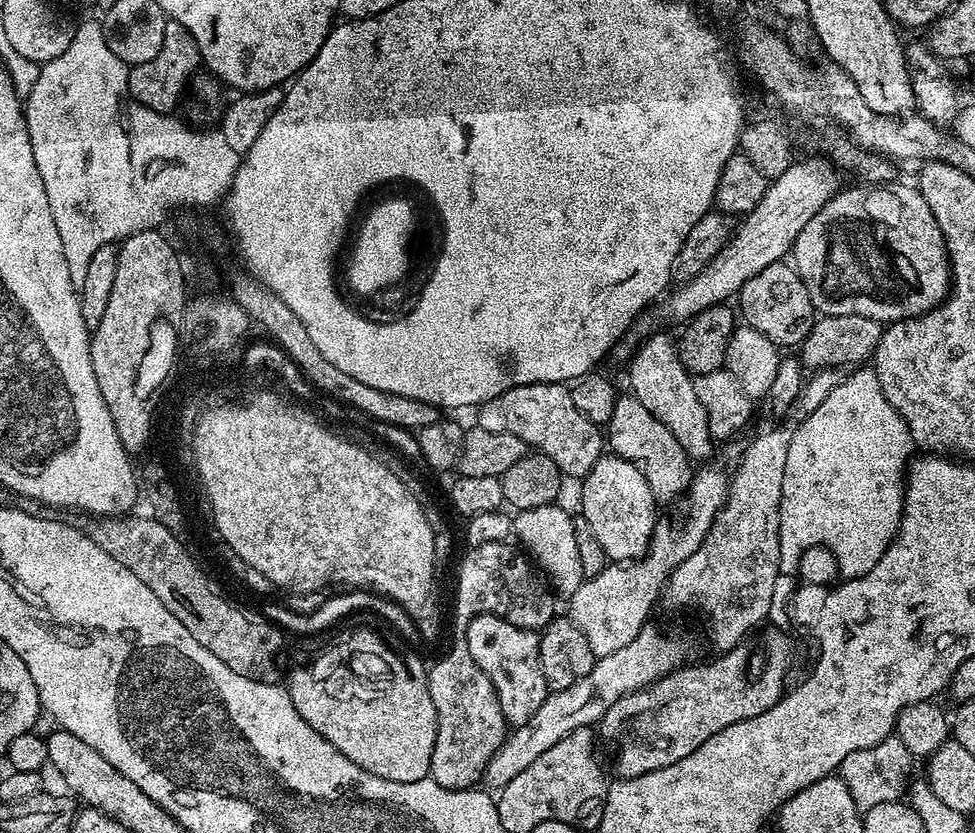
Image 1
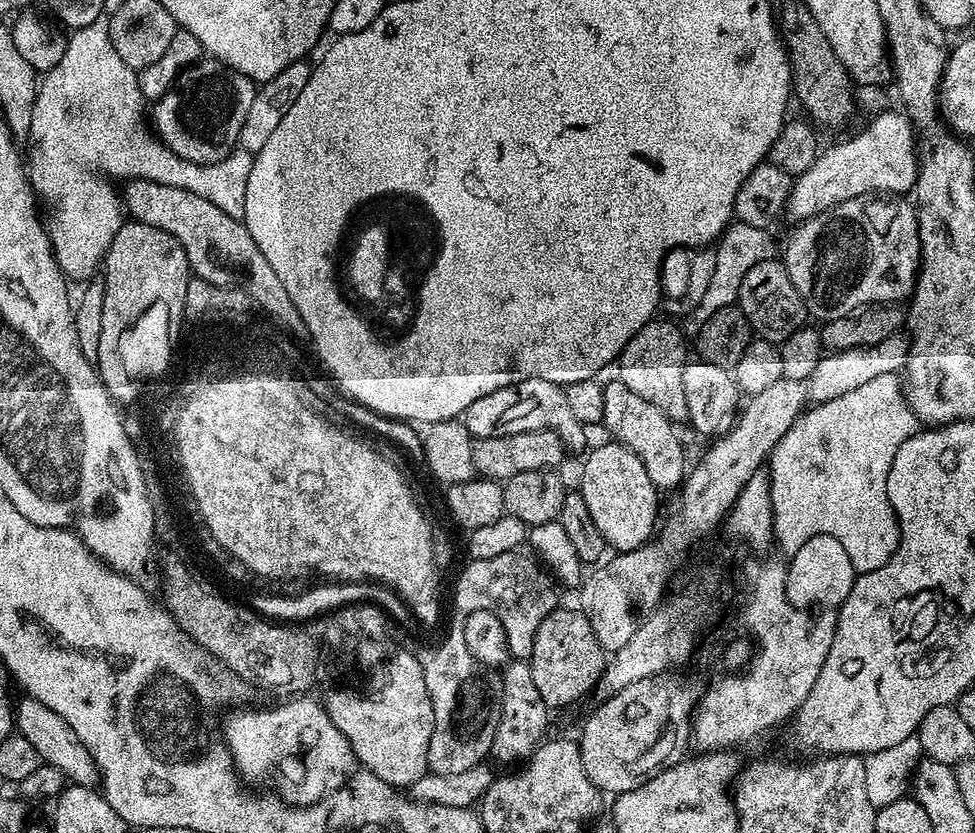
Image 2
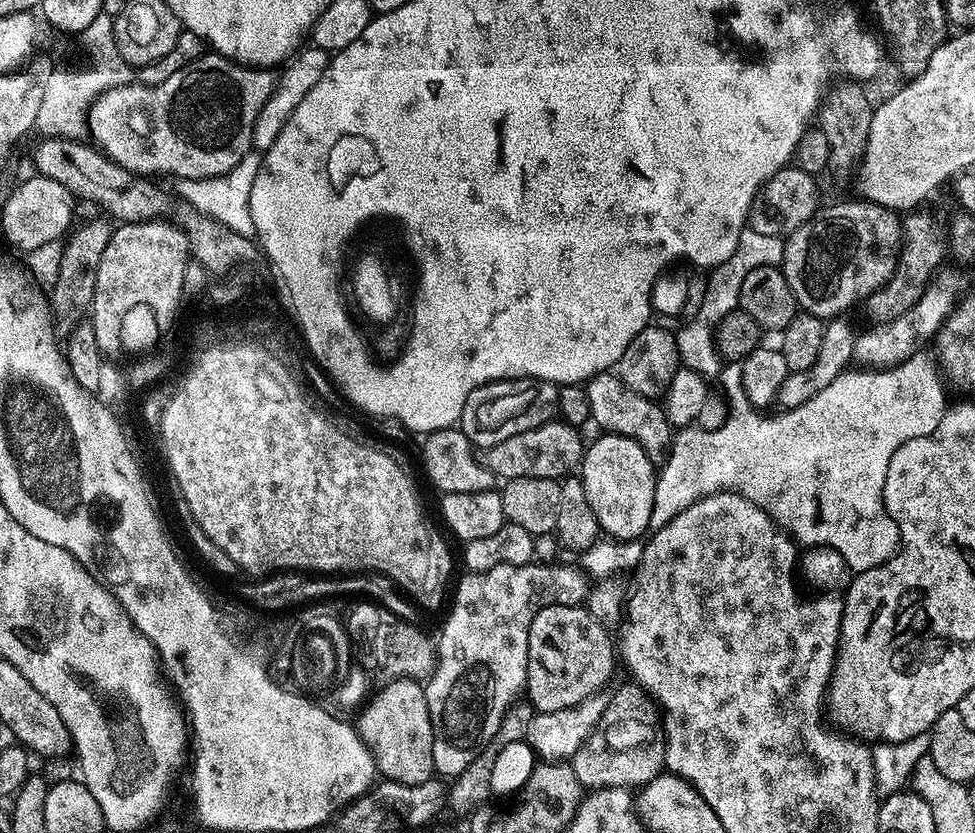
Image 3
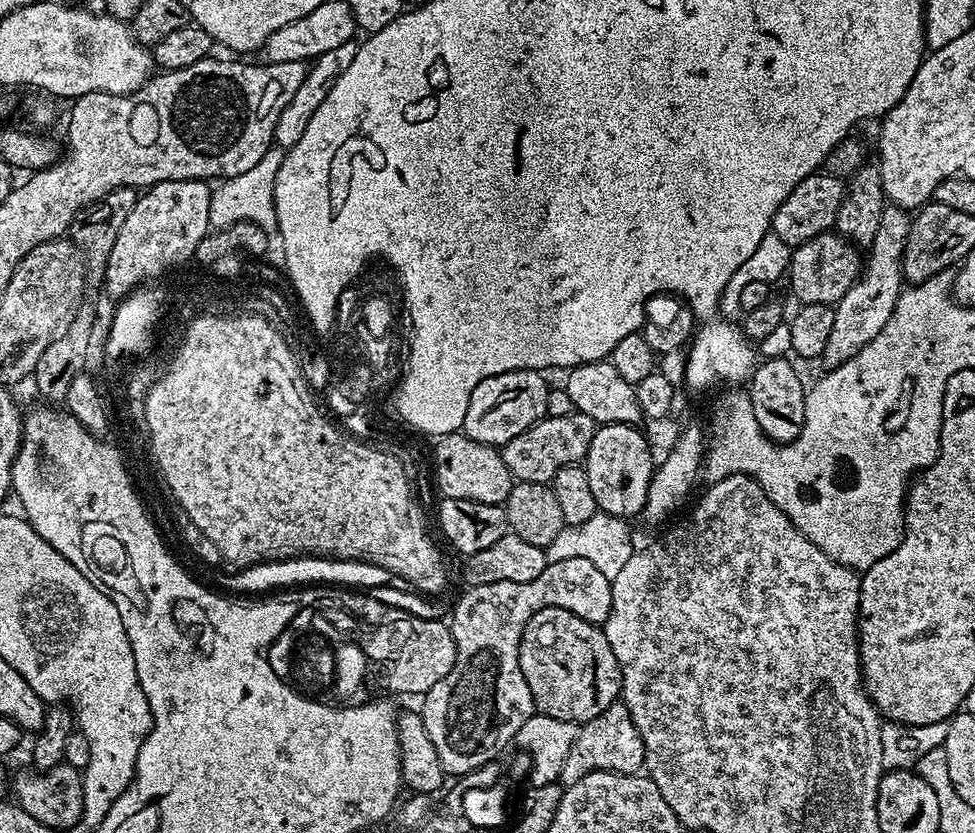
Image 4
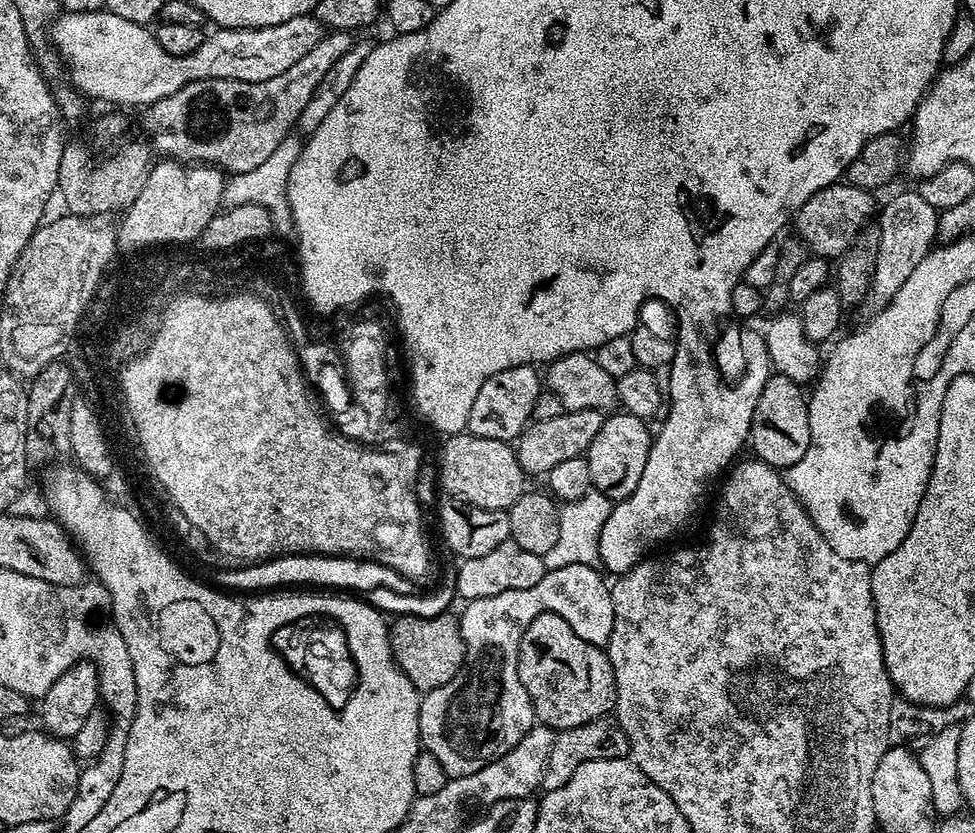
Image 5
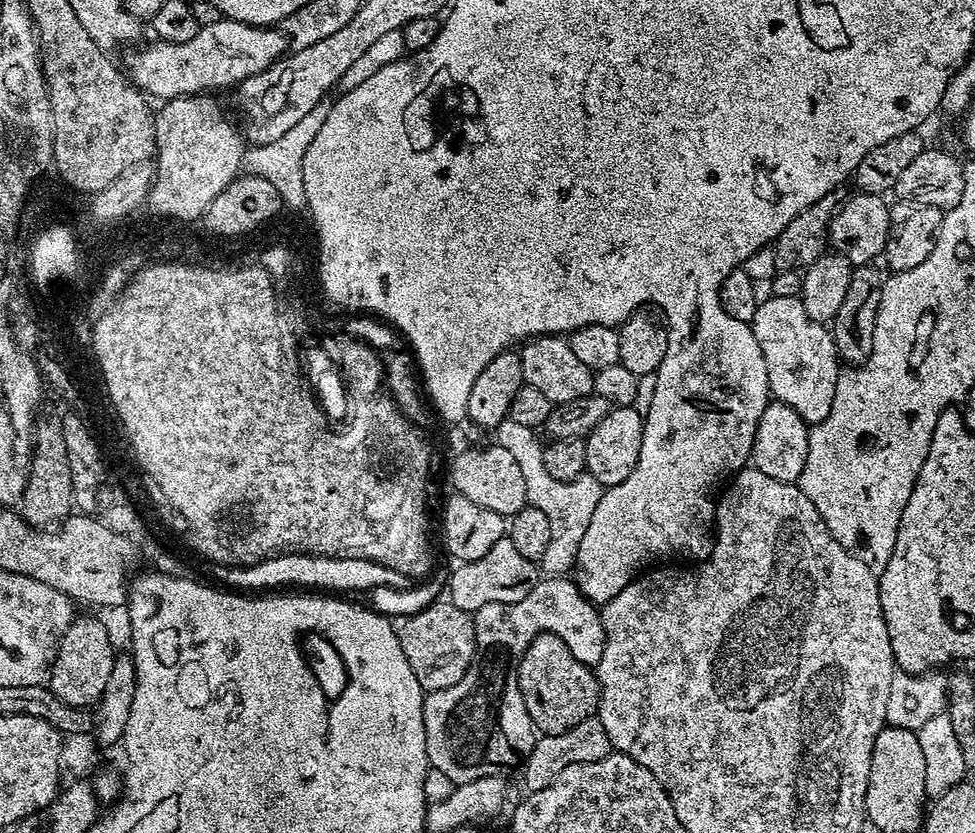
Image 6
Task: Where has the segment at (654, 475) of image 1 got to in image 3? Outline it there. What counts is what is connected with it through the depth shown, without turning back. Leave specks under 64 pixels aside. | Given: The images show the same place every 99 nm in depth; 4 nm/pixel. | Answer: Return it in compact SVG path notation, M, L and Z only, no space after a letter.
M611 371L600 372L593 376L591 380L587 381L586 387L594 424L597 424L605 433L625 436L638 442L638 446L642 446L642 450L646 450L646 454L652 459L653 465L663 465L668 458L674 439L674 426L668 421L668 415L664 413L663 407L655 399L638 394L638 390L630 390L630 386L626 386L626 382L622 382L619 375L613 374Z

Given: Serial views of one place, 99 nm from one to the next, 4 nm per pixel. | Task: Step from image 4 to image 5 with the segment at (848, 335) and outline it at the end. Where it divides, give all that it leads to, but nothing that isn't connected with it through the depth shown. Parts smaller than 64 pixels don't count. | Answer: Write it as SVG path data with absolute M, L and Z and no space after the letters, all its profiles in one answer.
M918 190L912 192L900 192L897 196L889 198L878 212L880 225L880 237L878 238L878 263L874 265L874 278L864 297L863 307L869 308L869 313L875 314L884 309L898 294L902 282L910 278L910 274L932 251L936 239L936 217L938 210L922 198Z

